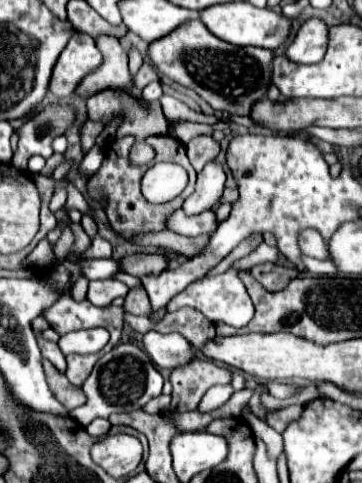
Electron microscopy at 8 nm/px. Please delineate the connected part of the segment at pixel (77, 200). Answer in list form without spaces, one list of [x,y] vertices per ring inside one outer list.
[[[67,180],[67,192],[69,192],[67,208],[75,208],[75,210],[79,210],[79,212],[83,212],[83,214],[87,214],[87,212],[91,210],[89,202],[83,198],[83,194],[79,192],[79,188],[77,188],[71,180]]]

